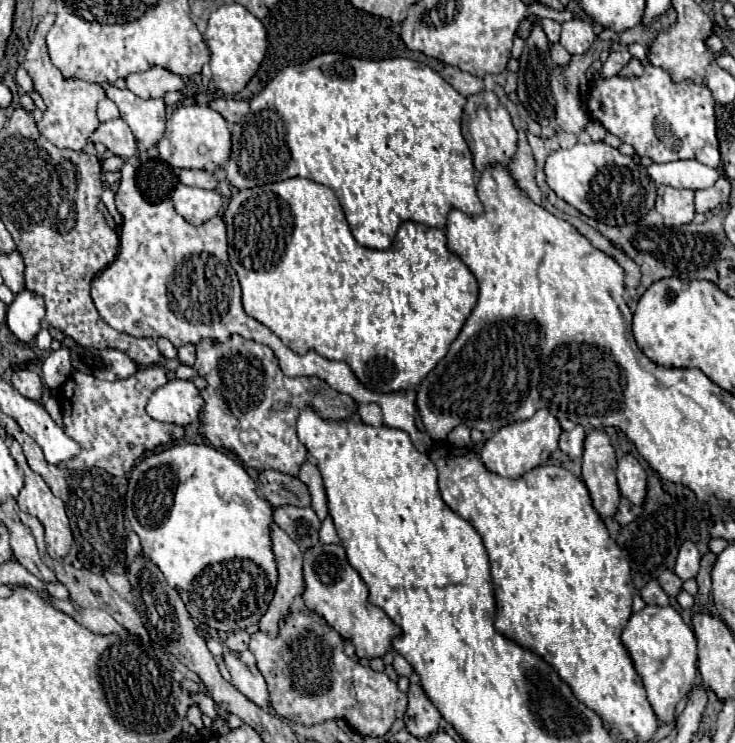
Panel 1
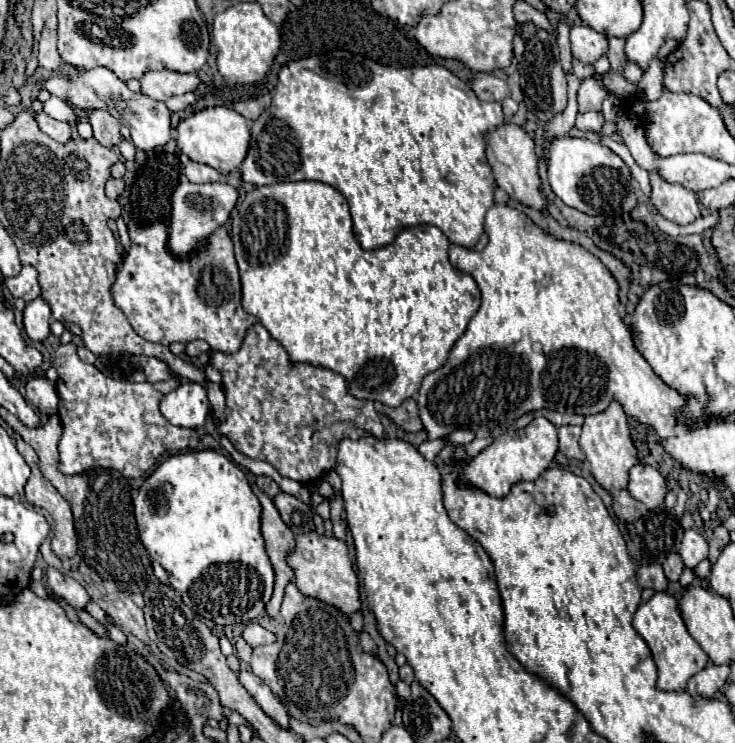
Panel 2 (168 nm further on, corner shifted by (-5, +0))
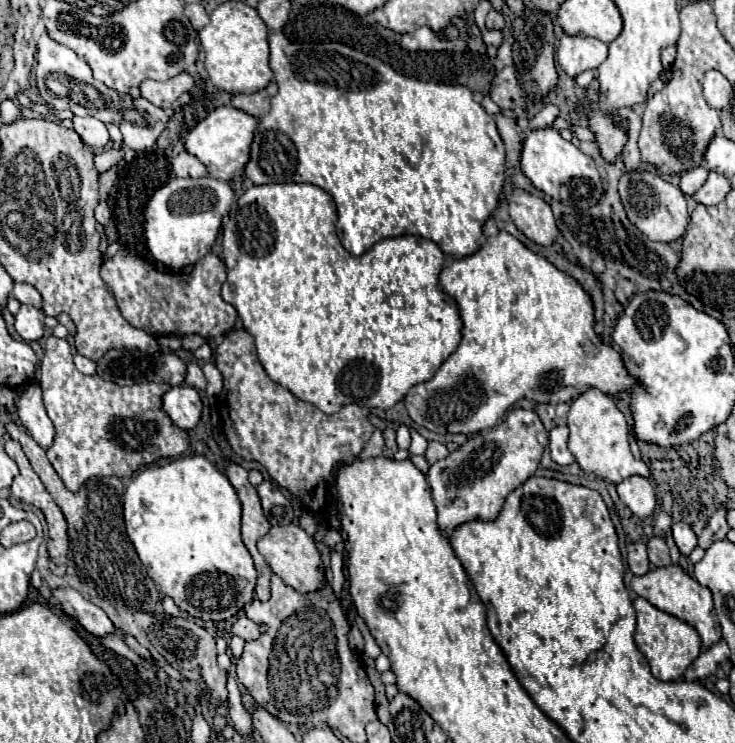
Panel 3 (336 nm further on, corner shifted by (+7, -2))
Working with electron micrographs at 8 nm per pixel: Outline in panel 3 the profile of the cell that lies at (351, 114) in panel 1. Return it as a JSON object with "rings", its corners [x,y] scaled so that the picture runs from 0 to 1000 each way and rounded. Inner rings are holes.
{"rings":[[[378,44],[365,50],[367,55],[367,93],[373,98],[373,109],[378,114],[378,125],[370,131],[367,152],[359,155],[351,163],[340,217],[335,219],[335,238],[348,246],[424,246],[438,252],[444,260],[449,260],[457,271],[460,296],[457,312],[467,332],[479,343],[493,343],[501,338],[509,327],[525,319],[541,319],[541,316],[571,316],[580,322],[588,322],[607,343],[615,346],[634,346],[642,343],[650,335],[650,322],[656,316],[656,303],[664,295],[664,289],[678,276],[678,260],[686,246],[686,195],[675,176],[672,157],[667,157],[650,136],[645,136],[645,128],[629,117],[629,114],[610,114],[610,112],[588,112],[588,109],[571,109],[563,104],[552,104],[541,96],[536,96],[531,87],[520,85],[512,77],[503,77],[493,69],[476,66],[465,58],[433,58],[433,61],[408,61],[395,58],[381,50]]]}

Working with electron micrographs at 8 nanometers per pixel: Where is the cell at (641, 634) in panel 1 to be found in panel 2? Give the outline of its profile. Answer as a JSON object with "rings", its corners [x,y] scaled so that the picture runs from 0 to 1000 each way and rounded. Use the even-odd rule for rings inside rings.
{"rings":[[[893,798],[884,809],[868,817],[863,828],[863,847],[873,855],[873,860],[882,865],[893,898],[895,898],[895,927],[901,930],[931,930],[936,914],[961,898],[963,882],[955,876],[955,871],[939,857],[925,822],[922,812],[909,798]]]}

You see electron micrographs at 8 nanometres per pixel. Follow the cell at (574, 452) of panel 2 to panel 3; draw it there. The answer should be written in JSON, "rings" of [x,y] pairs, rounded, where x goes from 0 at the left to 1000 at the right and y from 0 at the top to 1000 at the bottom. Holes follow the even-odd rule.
{"rings":[[[754,575],[748,580],[748,612],[759,626],[781,623],[781,612],[773,604],[773,575]]]}

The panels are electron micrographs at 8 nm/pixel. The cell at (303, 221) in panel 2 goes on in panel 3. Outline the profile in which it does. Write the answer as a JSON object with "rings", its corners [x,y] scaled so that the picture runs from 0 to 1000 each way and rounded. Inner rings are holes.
{"rings":[[[370,246],[370,249],[340,252],[316,276],[313,295],[302,311],[302,343],[305,343],[307,362],[310,362],[310,376],[302,384],[302,402],[324,419],[335,445],[346,454],[351,483],[356,494],[362,497],[362,502],[367,505],[367,510],[381,515],[384,521],[392,521],[403,534],[435,548],[441,556],[460,556],[468,545],[476,545],[476,542],[484,542],[490,548],[498,545],[498,548],[514,548],[514,550],[533,550],[552,532],[558,521],[588,510],[593,497],[620,472],[629,456],[626,416],[620,405],[612,397],[607,397],[596,384],[596,370],[604,357],[604,341],[588,322],[569,319],[569,316],[547,316],[547,319],[520,322],[495,343],[482,346],[465,332],[457,316],[457,295],[460,289],[457,289],[454,268],[430,249]]]}

